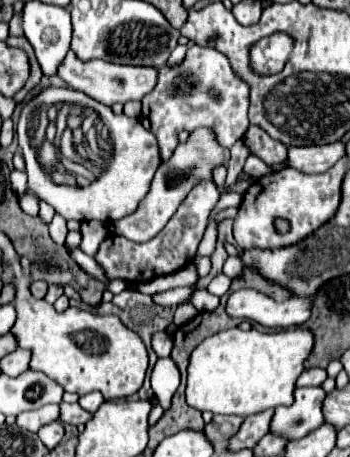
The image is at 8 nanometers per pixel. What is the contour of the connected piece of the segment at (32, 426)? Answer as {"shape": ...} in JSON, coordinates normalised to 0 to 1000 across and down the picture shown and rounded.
{"shape":[[[134,884],[117,888],[106,897],[83,897],[83,902],[60,902],[49,910],[49,932],[71,937],[83,945],[106,945],[117,932],[151,923],[169,915],[169,888],[163,884]]]}

